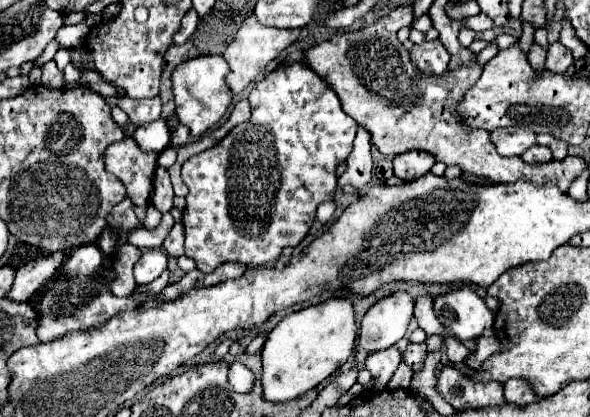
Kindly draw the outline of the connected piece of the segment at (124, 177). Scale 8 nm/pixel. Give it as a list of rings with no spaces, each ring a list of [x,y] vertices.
[[[134,138],[110,144],[104,154],[106,170],[122,180],[134,206],[148,206],[158,152],[146,152]]]

